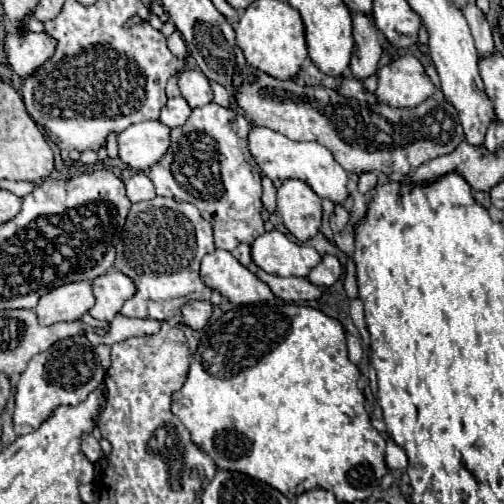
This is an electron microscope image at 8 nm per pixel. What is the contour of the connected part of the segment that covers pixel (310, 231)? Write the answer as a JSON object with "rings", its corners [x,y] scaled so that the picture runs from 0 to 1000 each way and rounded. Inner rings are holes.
{"rings":[[[563,357],[552,373],[552,421],[563,448],[595,480],[631,464],[639,437],[635,389],[599,357]]]}

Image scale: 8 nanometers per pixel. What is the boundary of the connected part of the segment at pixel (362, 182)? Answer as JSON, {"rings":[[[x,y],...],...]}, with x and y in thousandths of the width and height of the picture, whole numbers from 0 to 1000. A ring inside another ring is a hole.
{"rings":[[[718,341],[718,345],[714,345],[714,357],[710,357],[710,377],[714,377],[714,385],[738,381],[738,377],[746,373],[750,357],[758,357],[758,353],[762,353],[762,349],[758,349],[754,341]]]}

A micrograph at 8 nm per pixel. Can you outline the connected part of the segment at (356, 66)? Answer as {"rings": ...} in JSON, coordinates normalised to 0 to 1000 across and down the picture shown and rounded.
{"rings":[[[698,24],[698,71],[702,71],[702,103],[694,115],[694,143],[702,155],[722,159],[734,147],[746,147],[750,119],[758,107],[750,60],[730,28]]]}

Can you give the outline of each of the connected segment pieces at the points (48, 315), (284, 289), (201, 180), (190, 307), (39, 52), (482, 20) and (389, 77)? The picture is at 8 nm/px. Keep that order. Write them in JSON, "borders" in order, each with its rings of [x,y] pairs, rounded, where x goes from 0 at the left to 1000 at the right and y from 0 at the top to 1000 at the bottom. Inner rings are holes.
{"borders":[[[[143,560],[123,563],[75,595],[71,627],[83,647],[107,639],[143,639],[159,635],[187,607],[187,583],[179,560]]],[[[492,524],[492,536],[516,552],[524,563],[532,563],[532,571],[540,575],[540,583],[548,591],[560,591],[567,599],[603,599],[603,595],[627,595],[639,579],[631,567],[615,563],[607,552],[556,552],[556,548],[540,548],[528,544],[520,532],[512,532],[508,524]]],[[[417,202],[401,214],[385,214],[365,250],[341,254],[333,302],[294,337],[294,349],[310,369],[310,385],[345,393],[353,401],[385,405],[397,417],[401,433],[409,433],[421,444],[429,492],[444,496],[464,496],[480,480],[500,484],[524,460],[524,440],[516,429],[520,417],[516,337],[504,325],[504,313],[484,294],[492,258],[496,258],[496,238],[488,238],[480,226],[472,226],[460,214],[444,214],[429,202]]],[[[377,595],[361,607],[361,639],[385,655],[401,655],[421,623],[421,603],[417,599],[389,599]]],[[[24,60],[8,75],[8,107],[16,127],[36,151],[56,151],[75,135],[75,127],[87,127],[107,107],[107,75],[71,63],[48,63]]],[[[929,4],[917,16],[917,24],[933,48],[948,107],[968,111],[972,103],[980,103],[980,79],[976,79],[976,63],[972,63],[972,48],[964,40],[964,28],[944,12],[944,4]]],[[[790,111],[750,139],[746,190],[782,214],[817,214],[865,183],[837,123],[821,111]]]]}

